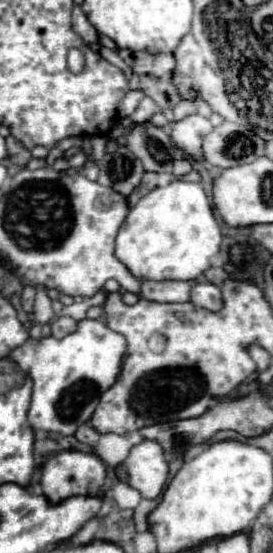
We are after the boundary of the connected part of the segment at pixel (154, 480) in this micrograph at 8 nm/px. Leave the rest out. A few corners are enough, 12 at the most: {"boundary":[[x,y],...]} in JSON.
{"boundary":[[133,446],[117,476],[157,498],[169,476],[163,448]]}

